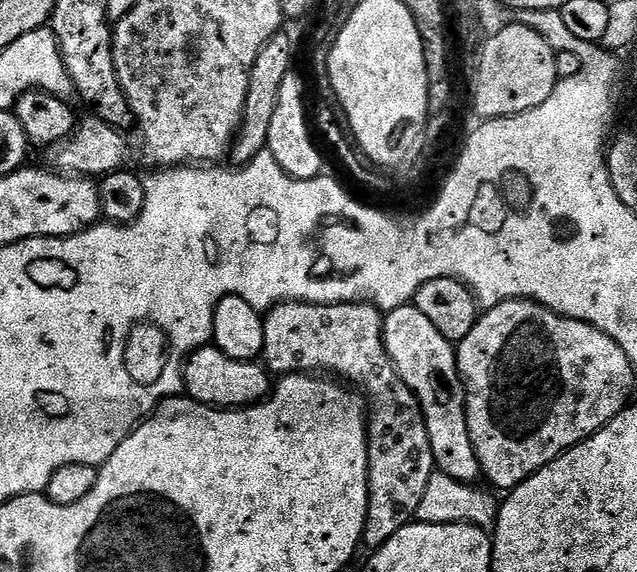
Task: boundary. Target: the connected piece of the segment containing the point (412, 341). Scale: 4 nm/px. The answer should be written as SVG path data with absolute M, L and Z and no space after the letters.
M409 302L384 316L384 345L402 382L406 382L408 389L418 398L426 422L426 434L430 434L436 471L450 474L450 478L464 484L479 481L476 479L481 479L482 473L465 416L464 383L460 381L453 341L442 338L430 318L426 318L415 303Z

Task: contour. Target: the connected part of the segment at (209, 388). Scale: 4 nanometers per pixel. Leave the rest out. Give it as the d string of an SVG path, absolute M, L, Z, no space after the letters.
M215 346L196 349L184 361L184 392L189 400L197 400L199 404L207 404L210 408L247 408L249 404L258 404L270 391L270 373L263 363L251 360L235 360Z

